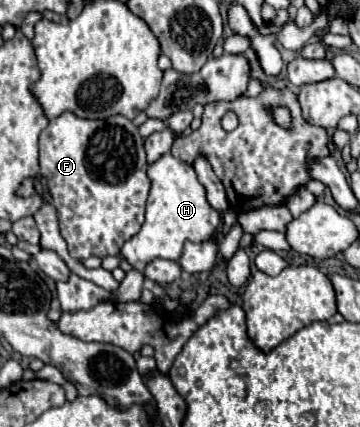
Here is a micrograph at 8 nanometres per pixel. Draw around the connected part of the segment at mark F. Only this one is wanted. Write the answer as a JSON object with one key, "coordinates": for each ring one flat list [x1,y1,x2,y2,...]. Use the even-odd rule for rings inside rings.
{"coordinates":[[63,113,49,121,39,135,39,167,47,179,47,193,53,197,53,205,59,215,61,235,69,245,69,253,75,259,83,257,107,257,117,255,127,239,131,239,145,221,145,201,149,193,147,161,143,139,131,119,123,115,111,117,111,121,77,119,73,113]]}

